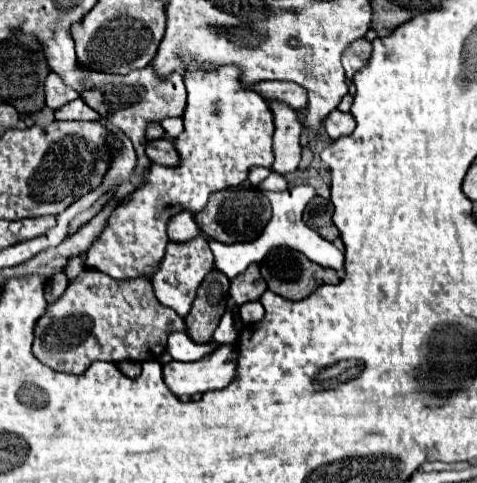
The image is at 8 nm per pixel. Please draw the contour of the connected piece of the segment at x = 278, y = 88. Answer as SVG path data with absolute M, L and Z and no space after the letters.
M259 81L249 89L255 89L259 95L265 97L265 101L279 99L295 111L301 111L307 105L307 91L291 81Z

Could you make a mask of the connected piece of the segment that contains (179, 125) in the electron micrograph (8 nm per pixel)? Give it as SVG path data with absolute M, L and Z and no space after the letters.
M182 117L165 118L161 125L165 129L166 138L168 139L176 138L184 130Z

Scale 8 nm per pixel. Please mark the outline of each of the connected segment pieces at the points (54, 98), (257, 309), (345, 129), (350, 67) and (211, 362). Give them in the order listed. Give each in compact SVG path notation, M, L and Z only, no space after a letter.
M49 73L47 79L45 79L45 105L51 107L51 109L59 109L61 105L77 99L79 93L69 89L59 75L55 73Z
M253 301L253 303L245 303L239 307L239 315L243 319L243 323L257 323L263 319L265 309L261 305L261 301Z
M335 109L325 119L325 131L331 139L347 137L347 135L351 135L353 129L355 129L355 119L351 119L351 113L343 113L343 111Z
M357 39L357 41L353 41L353 43L345 49L341 61L343 61L343 67L345 67L347 79L351 79L353 73L363 67L363 63L365 63L367 57L369 57L369 53L371 53L371 43L369 43L367 39Z
M221 345L213 355L195 363L169 361L163 365L163 381L175 397L191 397L225 387L233 381L237 367L237 351Z

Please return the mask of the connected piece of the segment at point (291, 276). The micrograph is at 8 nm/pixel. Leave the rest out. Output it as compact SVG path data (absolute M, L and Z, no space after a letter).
M273 249L259 267L269 289L289 301L305 299L325 283L339 283L333 269L321 267L291 249Z

